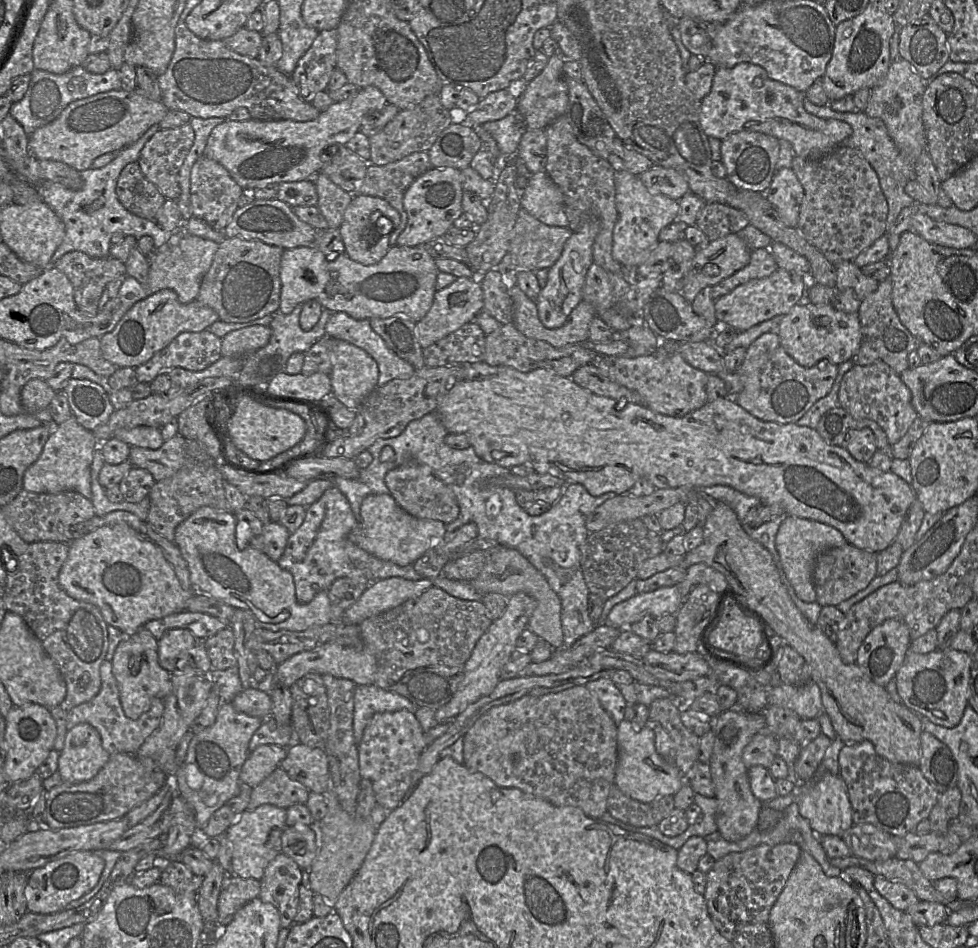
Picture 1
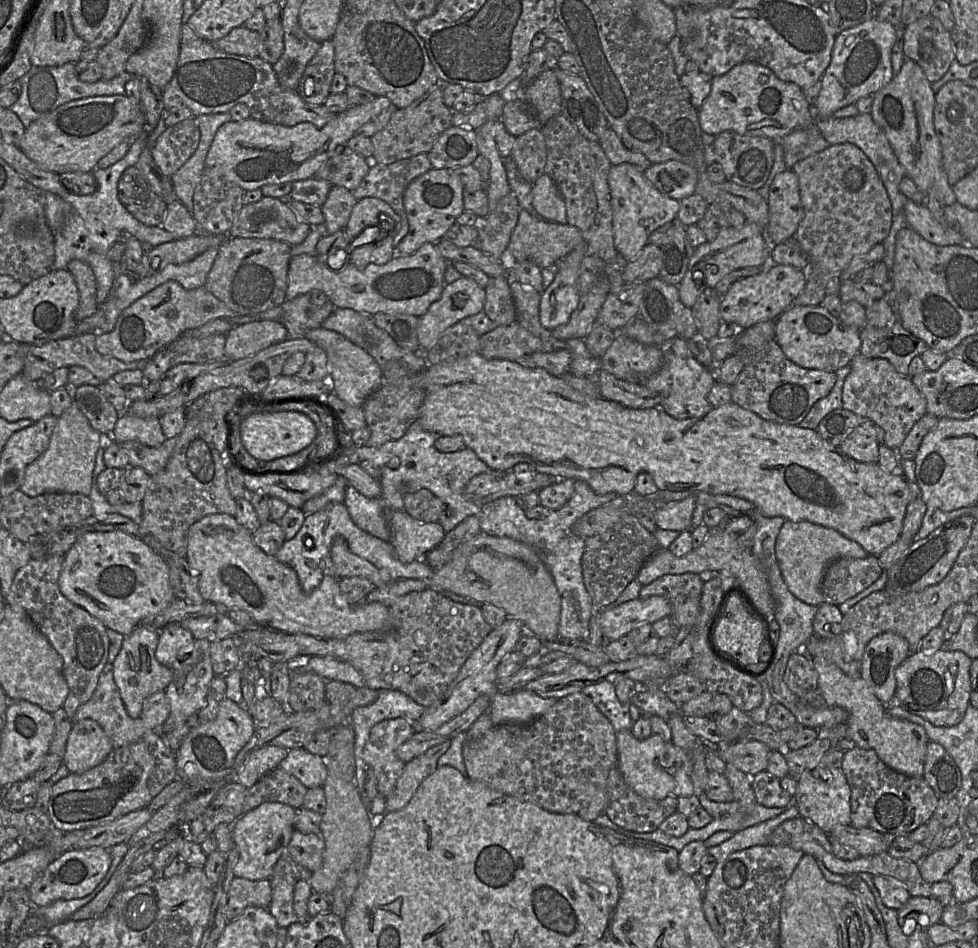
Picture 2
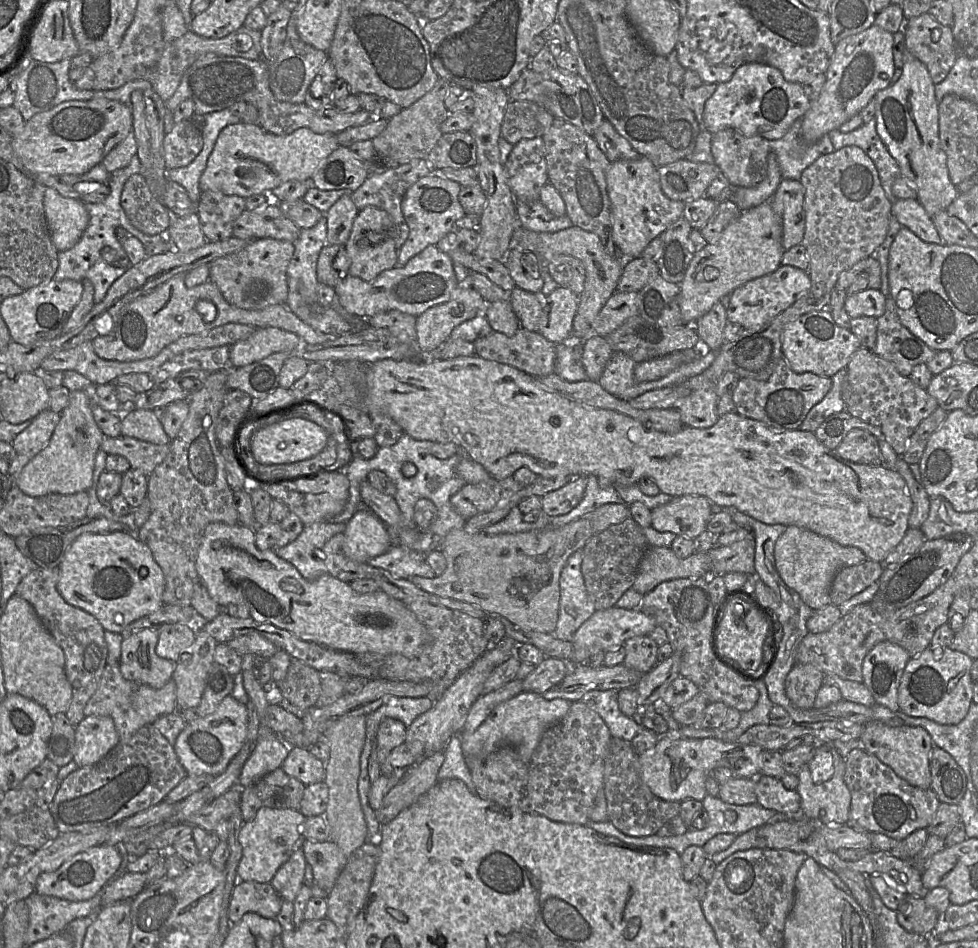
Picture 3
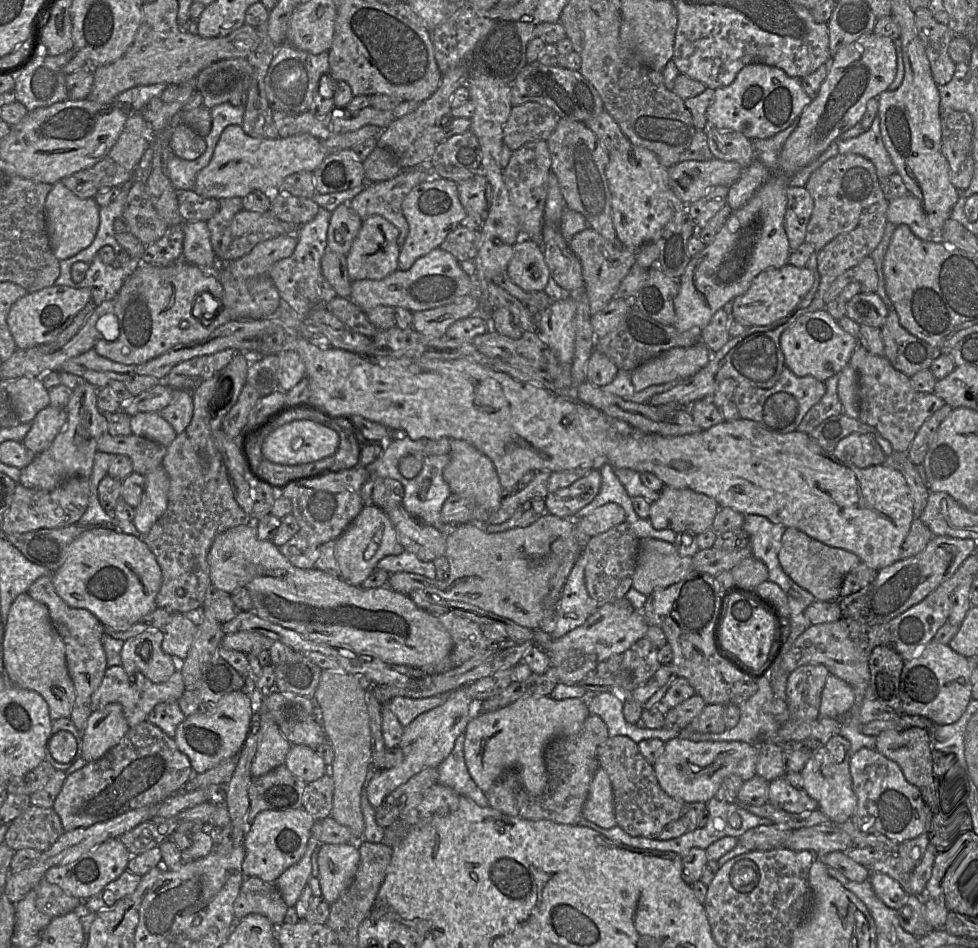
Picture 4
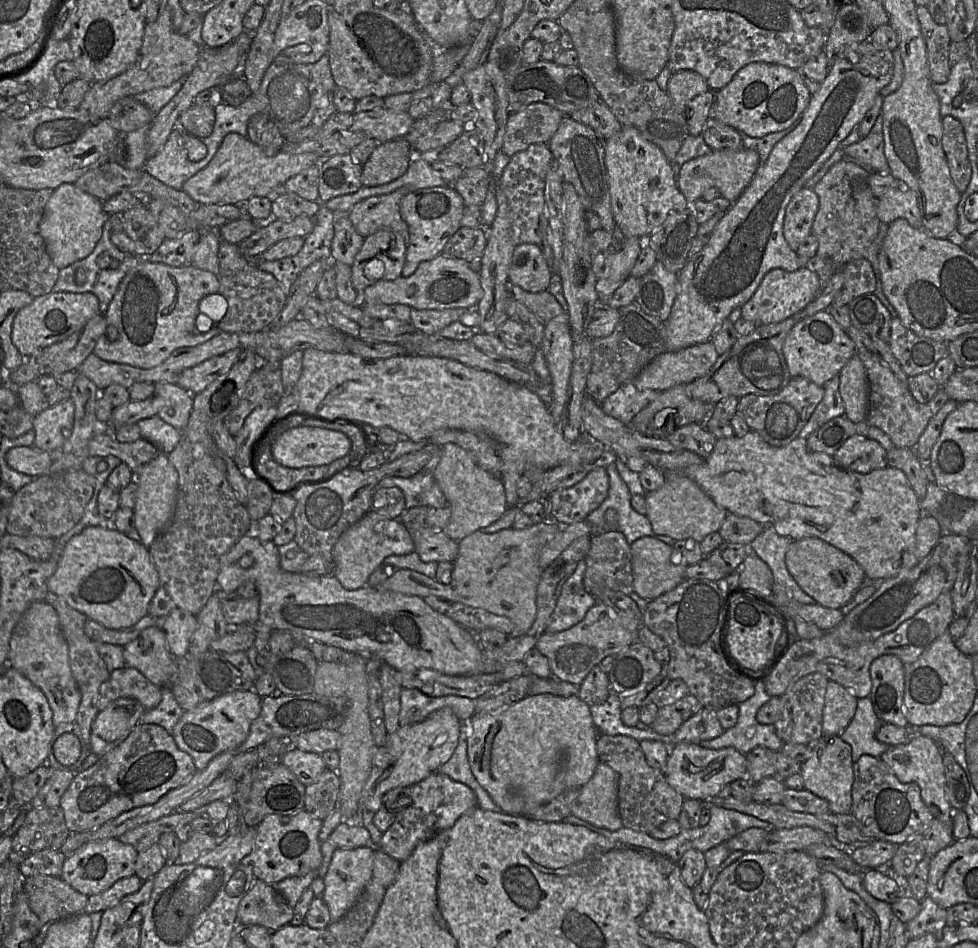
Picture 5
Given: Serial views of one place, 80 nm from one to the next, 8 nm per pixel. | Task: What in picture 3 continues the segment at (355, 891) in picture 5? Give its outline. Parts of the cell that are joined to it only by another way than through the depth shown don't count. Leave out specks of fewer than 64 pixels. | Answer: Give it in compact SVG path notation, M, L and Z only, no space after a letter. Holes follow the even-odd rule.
M301 838L300 846L306 862L312 868L313 882L329 893L349 857L346 857L333 841Z

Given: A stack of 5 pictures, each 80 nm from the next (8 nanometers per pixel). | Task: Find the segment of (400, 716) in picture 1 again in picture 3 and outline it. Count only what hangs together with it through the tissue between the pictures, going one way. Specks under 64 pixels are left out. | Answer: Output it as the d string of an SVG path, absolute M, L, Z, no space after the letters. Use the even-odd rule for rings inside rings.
M388 717L380 723L375 738L375 751L381 775L389 776L393 773L395 768L390 764L388 757L395 747L405 741L406 730L405 724L398 719Z

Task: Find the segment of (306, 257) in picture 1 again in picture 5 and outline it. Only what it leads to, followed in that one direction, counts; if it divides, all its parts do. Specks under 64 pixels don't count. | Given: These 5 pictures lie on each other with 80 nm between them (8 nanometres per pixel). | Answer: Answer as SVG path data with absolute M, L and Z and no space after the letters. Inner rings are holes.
M439 254L432 260L421 262L409 277L394 280L379 280L368 286L360 295L366 303L405 304L410 308L424 309L467 309L477 305L483 296L479 273L469 267L464 259Z

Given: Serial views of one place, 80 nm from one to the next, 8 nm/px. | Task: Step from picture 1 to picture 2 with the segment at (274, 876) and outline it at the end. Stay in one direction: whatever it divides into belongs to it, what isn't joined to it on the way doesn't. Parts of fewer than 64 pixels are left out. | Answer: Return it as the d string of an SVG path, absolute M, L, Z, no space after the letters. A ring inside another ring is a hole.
M271 876L269 880L272 888L272 899L268 910L275 917L279 927L288 928L297 922L293 907L295 876Z

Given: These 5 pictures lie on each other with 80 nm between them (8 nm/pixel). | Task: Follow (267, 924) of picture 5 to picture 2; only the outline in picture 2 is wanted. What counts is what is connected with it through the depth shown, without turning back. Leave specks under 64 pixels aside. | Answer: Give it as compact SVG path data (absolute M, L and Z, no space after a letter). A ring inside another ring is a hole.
M235 876L228 893L226 920L232 922L250 906L268 909L271 899L272 888L269 879L249 880Z

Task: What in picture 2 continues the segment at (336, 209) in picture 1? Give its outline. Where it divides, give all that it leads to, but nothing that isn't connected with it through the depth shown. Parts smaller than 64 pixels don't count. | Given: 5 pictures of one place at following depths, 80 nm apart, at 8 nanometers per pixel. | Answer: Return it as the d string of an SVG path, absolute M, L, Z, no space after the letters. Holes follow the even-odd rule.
M332 185L321 211L325 218L326 235L344 230L357 200L342 186Z

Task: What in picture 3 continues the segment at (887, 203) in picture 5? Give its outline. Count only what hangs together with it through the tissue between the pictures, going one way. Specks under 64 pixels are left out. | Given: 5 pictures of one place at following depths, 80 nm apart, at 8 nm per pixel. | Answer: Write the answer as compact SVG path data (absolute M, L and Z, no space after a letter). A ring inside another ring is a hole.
M898 199L891 204L891 216L926 243L945 245L933 222L917 199Z

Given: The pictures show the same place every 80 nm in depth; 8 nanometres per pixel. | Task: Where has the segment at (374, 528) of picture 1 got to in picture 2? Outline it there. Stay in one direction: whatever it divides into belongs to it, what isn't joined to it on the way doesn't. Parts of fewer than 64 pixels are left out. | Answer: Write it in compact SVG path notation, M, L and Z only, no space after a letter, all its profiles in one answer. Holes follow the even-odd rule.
M406 511L389 513L389 543L397 558L403 563L421 560L437 547L445 536L439 523L424 523L412 518Z

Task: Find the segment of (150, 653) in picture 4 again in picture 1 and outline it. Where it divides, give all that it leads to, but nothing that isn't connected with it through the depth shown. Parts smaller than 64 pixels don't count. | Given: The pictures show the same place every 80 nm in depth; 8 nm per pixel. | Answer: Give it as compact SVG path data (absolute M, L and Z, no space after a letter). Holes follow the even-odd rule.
M141 628L133 636L125 636L112 659L113 675L117 681L120 699L126 716L138 719L151 707L154 698L165 699L172 690L172 674L159 663L158 643L150 631Z

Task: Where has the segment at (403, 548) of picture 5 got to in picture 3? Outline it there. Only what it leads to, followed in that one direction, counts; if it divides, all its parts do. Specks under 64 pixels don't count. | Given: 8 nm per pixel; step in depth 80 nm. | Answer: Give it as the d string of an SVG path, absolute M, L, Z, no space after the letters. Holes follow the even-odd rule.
M367 507L353 514L343 534L345 556L359 563L367 563L392 546L387 526Z

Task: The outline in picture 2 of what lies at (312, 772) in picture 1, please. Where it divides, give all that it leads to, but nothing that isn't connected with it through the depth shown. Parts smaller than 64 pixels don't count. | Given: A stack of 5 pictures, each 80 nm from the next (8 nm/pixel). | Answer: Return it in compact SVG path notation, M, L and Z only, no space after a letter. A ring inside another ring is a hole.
M304 747L290 749L279 767L296 777L308 789L323 787L327 777L325 757L312 754Z

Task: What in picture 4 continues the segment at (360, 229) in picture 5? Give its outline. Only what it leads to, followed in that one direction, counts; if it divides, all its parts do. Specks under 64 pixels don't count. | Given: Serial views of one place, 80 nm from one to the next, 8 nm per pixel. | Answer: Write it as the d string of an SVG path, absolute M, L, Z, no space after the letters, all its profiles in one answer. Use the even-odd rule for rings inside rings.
M425 165L403 169L392 179L366 183L366 187L350 201L350 207L361 220L379 215L392 223L399 231L397 244L401 248L409 232L402 202L416 185L428 178L429 168Z

